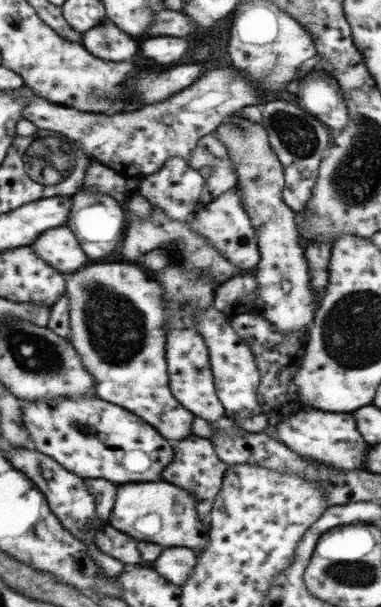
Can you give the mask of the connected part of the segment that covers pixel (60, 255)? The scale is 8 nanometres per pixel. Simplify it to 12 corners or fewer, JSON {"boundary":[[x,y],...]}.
{"boundary":[[50,228],[30,245],[60,273],[89,263],[70,228]]}

